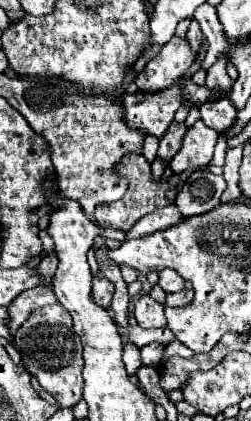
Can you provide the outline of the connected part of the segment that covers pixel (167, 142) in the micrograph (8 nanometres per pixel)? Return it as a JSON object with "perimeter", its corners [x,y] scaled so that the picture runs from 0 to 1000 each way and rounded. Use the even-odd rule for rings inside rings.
{"perimeter":[[[689,290],[681,304],[665,309],[665,318],[633,333],[625,375],[633,375],[633,380],[657,380],[657,394],[673,394],[673,380],[681,380],[681,375],[705,366],[705,356],[721,352],[721,333],[729,333],[737,314],[745,314],[737,295]]]}

